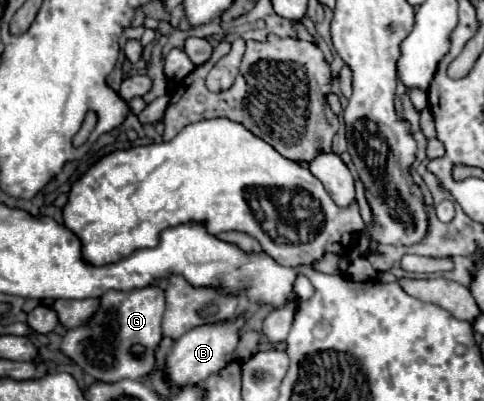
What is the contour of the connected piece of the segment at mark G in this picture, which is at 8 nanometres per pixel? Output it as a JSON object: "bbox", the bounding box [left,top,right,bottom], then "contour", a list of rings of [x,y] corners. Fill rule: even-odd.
{"bbox":[61,286,165,382],"contour":[[[147,286],[131,292],[121,290],[109,290],[101,296],[101,306],[93,314],[93,318],[75,328],[69,330],[63,338],[61,350],[75,360],[83,372],[93,376],[95,380],[103,382],[117,382],[123,378],[133,380],[145,380],[147,374],[153,368],[153,352],[163,336],[161,332],[161,316],[165,310],[165,298],[163,290],[157,286]],[[141,344],[145,346],[145,356],[135,358],[131,354],[131,346]]]}

